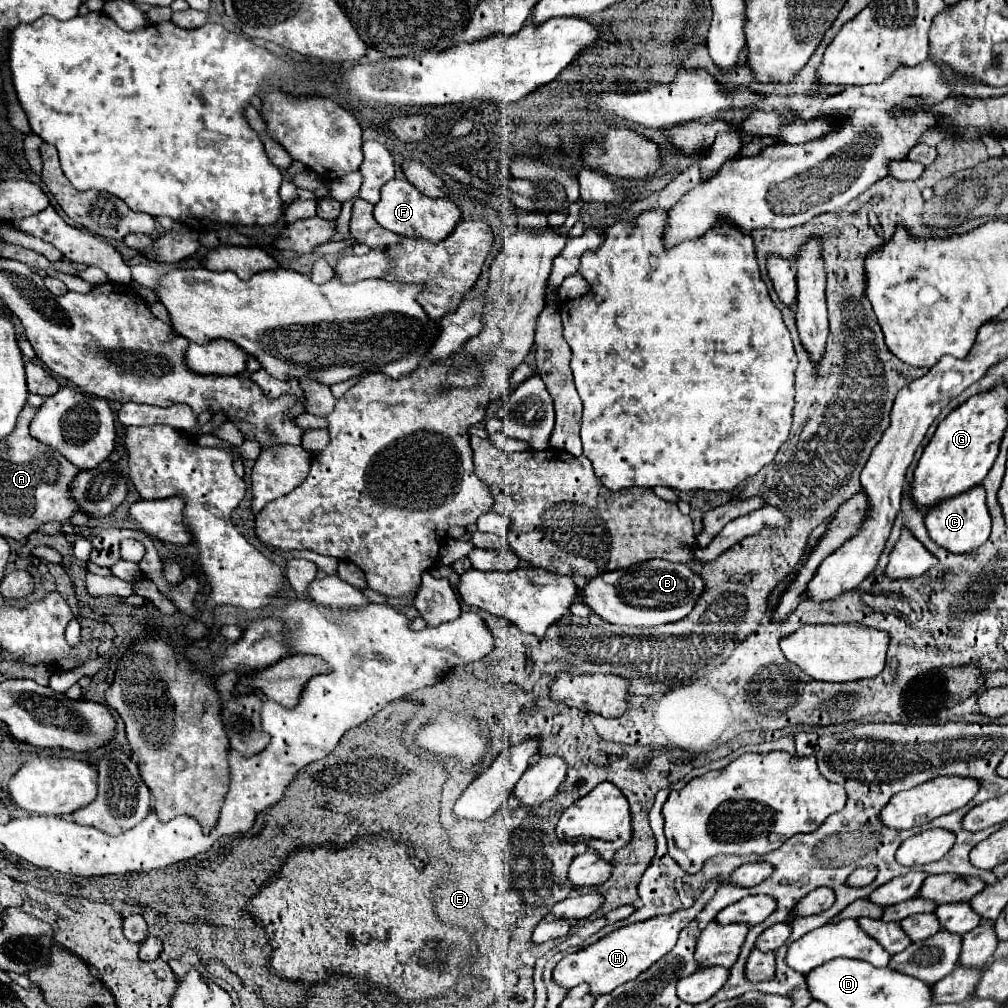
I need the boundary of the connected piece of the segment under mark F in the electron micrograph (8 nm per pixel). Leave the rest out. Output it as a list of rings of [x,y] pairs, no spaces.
[[[392,179],[382,187],[382,199],[374,205],[374,219],[384,229],[400,237],[422,237],[426,241],[442,241],[460,223],[462,213],[452,199],[430,199],[406,179]]]

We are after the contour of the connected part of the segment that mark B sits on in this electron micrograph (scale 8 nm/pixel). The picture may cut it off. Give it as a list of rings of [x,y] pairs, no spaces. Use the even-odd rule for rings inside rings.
[[[650,559],[628,569],[606,571],[590,579],[580,591],[580,601],[588,605],[592,613],[596,613],[608,623],[640,629],[640,627],[660,627],[686,617],[702,591],[704,581],[700,579],[700,575],[692,573],[688,565]]]

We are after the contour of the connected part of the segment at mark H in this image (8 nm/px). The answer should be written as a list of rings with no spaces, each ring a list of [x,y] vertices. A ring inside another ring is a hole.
[[[714,877],[714,881],[710,881],[708,887],[704,889],[704,895],[698,897],[698,901],[692,907],[680,909],[670,915],[658,915],[658,917],[646,919],[636,925],[620,927],[620,929],[612,931],[610,935],[606,935],[604,939],[600,939],[598,943],[578,951],[578,953],[566,955],[554,969],[554,981],[566,989],[576,987],[580,983],[588,983],[590,991],[598,997],[598,995],[614,991],[618,985],[622,985],[626,981],[636,979],[642,971],[646,971],[650,965],[654,965],[658,959],[662,959],[668,951],[672,951],[680,931],[702,911],[702,907],[714,897],[716,887],[720,887],[720,885],[722,885],[720,877]]]

